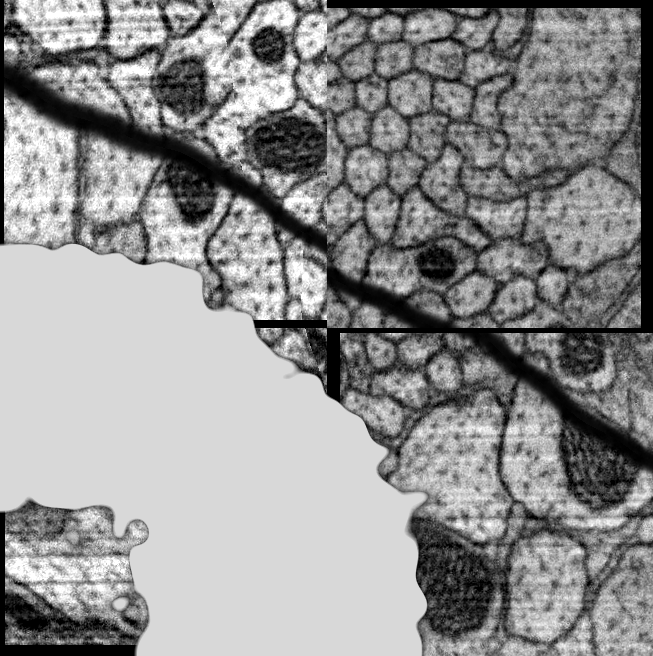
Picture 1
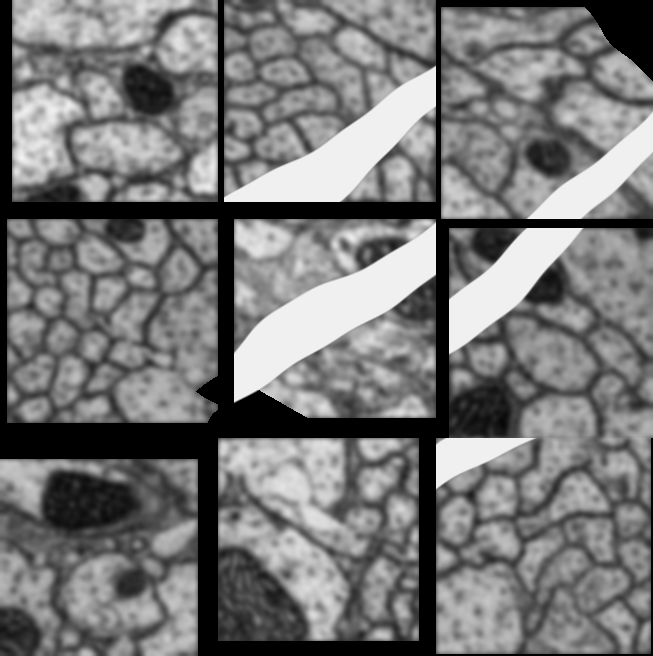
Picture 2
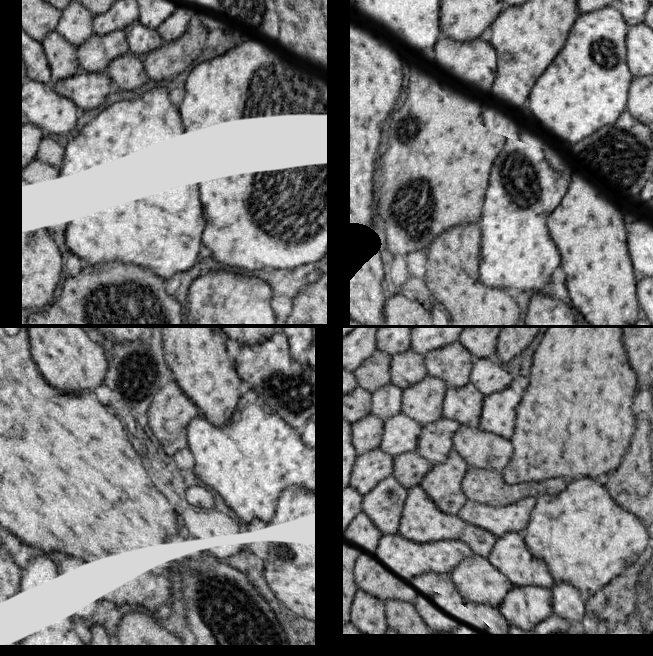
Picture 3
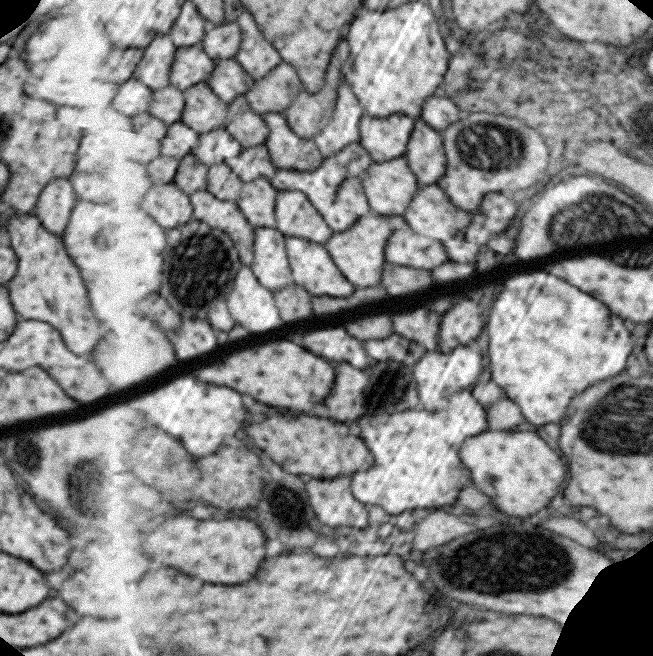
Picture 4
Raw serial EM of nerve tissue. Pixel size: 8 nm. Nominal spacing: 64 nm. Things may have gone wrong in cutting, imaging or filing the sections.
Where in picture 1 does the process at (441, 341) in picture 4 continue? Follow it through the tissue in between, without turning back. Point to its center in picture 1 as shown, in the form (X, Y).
(409, 387)

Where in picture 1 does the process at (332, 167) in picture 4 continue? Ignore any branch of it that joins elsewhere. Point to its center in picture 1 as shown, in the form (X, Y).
(418, 222)

